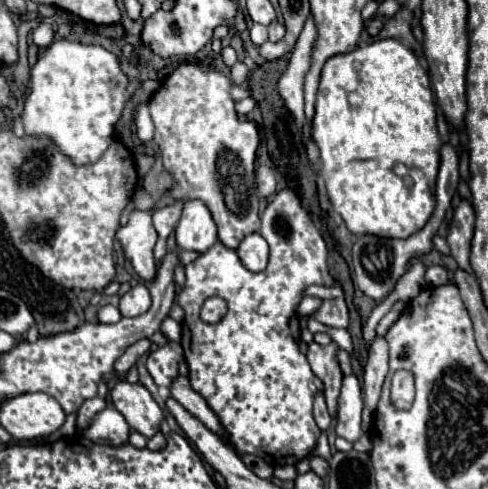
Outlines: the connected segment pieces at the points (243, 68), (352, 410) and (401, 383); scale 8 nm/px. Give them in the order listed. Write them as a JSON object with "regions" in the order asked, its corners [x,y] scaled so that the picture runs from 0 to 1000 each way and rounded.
{"regions":[[[[488,125],[473,139],[473,162],[480,172],[492,174],[502,168],[510,157],[510,145],[506,135]]],[[[727,767],[703,775],[695,824],[691,824],[691,857],[686,857],[686,885],[711,902],[732,902],[740,894],[740,840],[744,840],[744,812],[740,791]]],[[[814,759],[801,779],[801,820],[814,836],[838,836],[850,812],[842,759]]]]}

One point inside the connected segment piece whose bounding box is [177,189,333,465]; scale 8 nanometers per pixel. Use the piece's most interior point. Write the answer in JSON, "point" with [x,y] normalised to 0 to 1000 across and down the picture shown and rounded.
{"point":[508,748]}

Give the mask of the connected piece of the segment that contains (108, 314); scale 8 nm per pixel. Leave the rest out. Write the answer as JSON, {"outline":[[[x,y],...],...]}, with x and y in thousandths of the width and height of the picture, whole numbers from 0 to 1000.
{"outline":[[[211,624],[199,636],[199,656],[207,656],[207,661],[240,661],[244,652],[248,652],[248,640],[232,624]]]}

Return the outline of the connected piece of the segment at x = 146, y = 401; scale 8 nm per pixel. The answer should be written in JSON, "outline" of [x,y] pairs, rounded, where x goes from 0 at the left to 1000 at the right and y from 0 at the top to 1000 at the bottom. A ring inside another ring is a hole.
{"outline":[[[248,775],[232,787],[223,808],[236,836],[260,857],[268,877],[285,881],[301,898],[326,881],[326,865],[334,861],[338,845],[289,783]]]}

